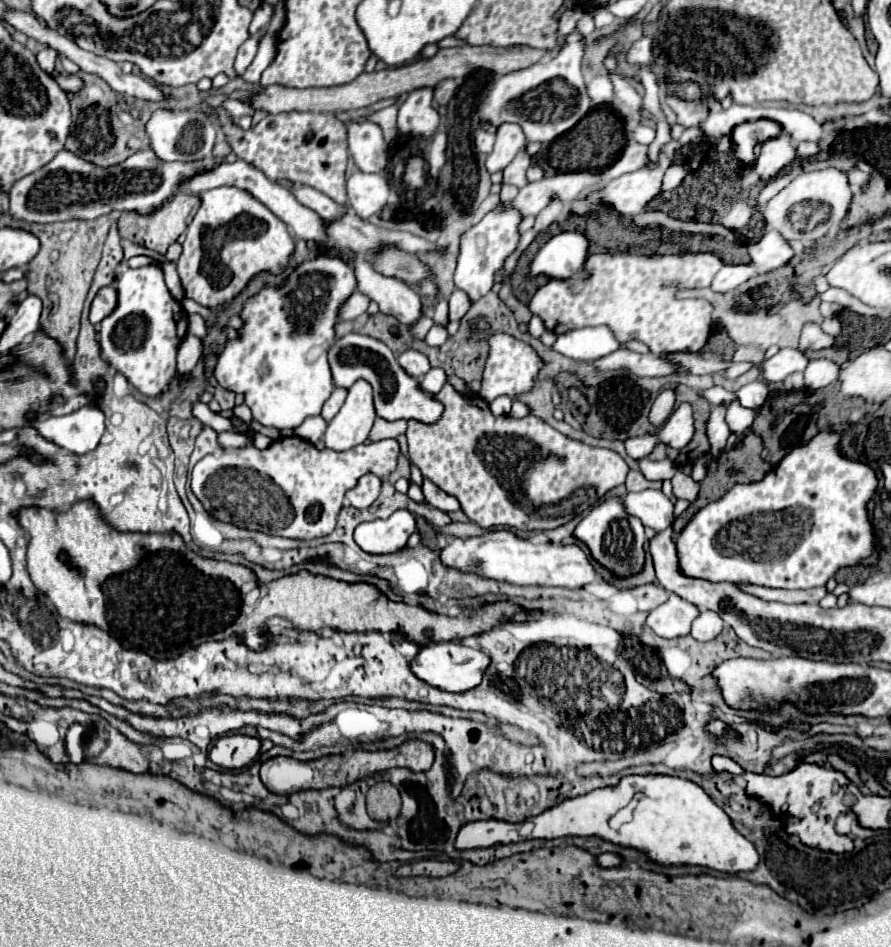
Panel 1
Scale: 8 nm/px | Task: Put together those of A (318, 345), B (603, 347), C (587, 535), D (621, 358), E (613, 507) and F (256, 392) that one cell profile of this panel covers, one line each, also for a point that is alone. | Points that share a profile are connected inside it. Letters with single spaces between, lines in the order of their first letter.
A F
B
C E
D

